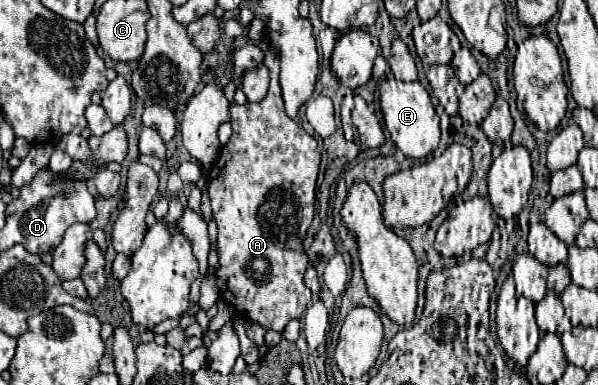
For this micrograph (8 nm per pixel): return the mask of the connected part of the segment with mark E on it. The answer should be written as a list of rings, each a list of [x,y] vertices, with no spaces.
[[[388,76],[380,84],[380,106],[384,114],[384,124],[390,132],[392,142],[402,150],[404,156],[410,158],[426,158],[430,152],[436,150],[440,142],[440,118],[434,112],[430,94],[426,88],[416,82],[402,82],[394,76]]]

